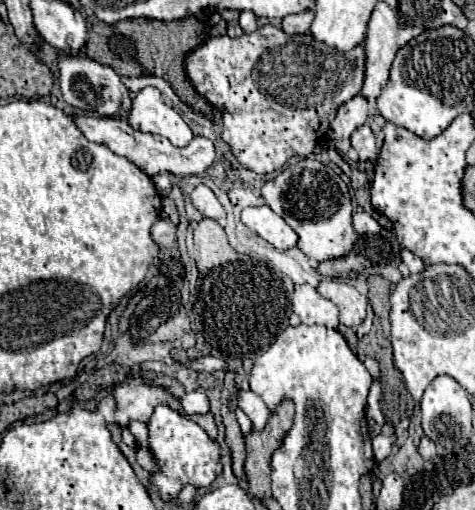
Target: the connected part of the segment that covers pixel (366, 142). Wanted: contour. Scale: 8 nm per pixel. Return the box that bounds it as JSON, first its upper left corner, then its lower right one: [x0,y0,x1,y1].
[352,123,380,161]

